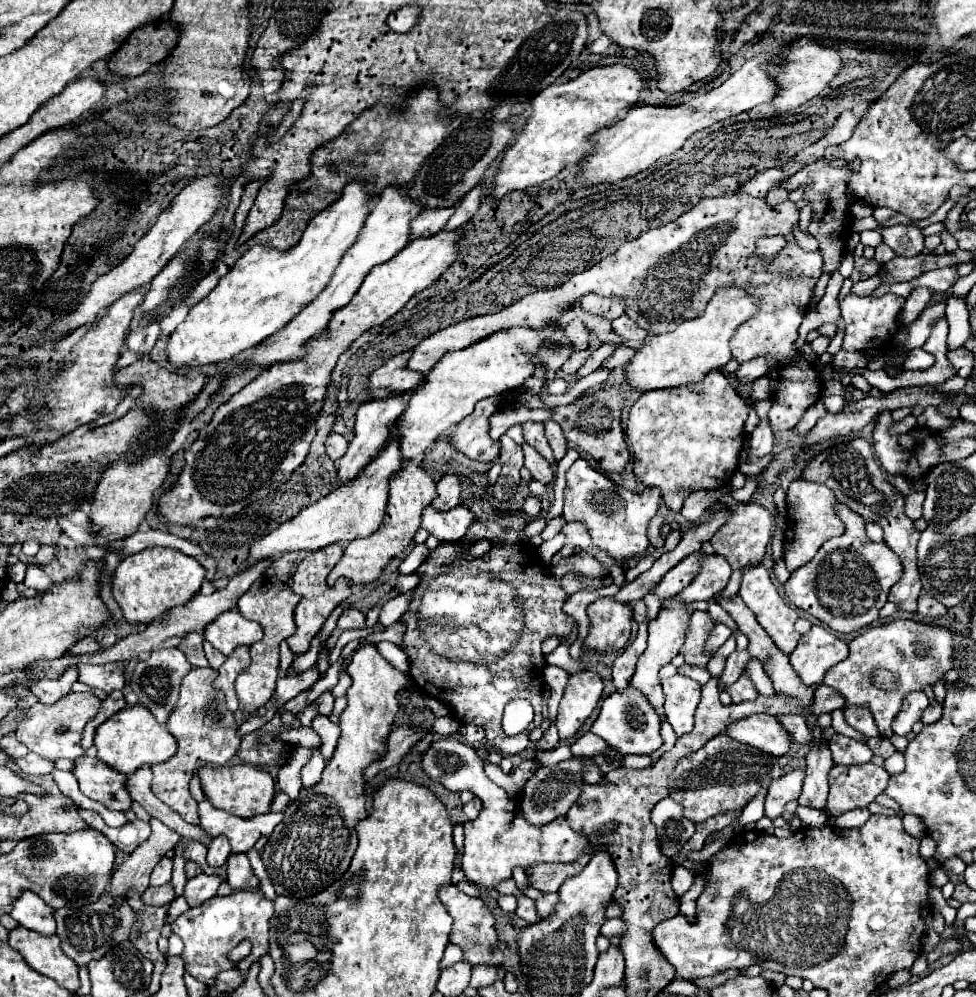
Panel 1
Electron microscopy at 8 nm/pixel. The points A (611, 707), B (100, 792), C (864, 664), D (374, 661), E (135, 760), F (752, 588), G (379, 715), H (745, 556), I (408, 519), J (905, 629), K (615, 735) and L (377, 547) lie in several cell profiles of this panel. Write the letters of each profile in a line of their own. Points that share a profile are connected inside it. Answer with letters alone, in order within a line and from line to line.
A K
B
C J
D G
E
F
H
I L

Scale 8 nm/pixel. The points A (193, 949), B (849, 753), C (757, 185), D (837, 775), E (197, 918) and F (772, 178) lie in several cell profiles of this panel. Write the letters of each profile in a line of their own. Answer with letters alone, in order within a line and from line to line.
A E
B
C F
D

